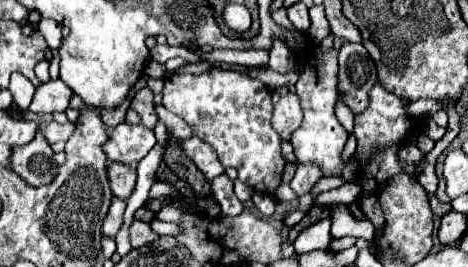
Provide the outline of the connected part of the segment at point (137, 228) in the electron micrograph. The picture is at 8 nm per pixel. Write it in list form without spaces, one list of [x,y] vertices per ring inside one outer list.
[[[133,220],[129,226],[129,242],[133,248],[141,248],[145,244],[151,244],[157,238],[157,234],[151,230],[149,224]]]

